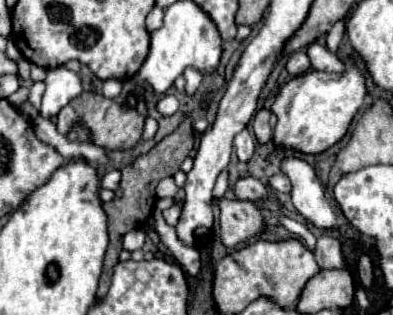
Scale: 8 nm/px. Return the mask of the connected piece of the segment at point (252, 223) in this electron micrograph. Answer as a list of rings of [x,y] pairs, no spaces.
[[[220,200],[220,238],[224,246],[232,248],[264,232],[264,228],[264,216],[254,202]]]

